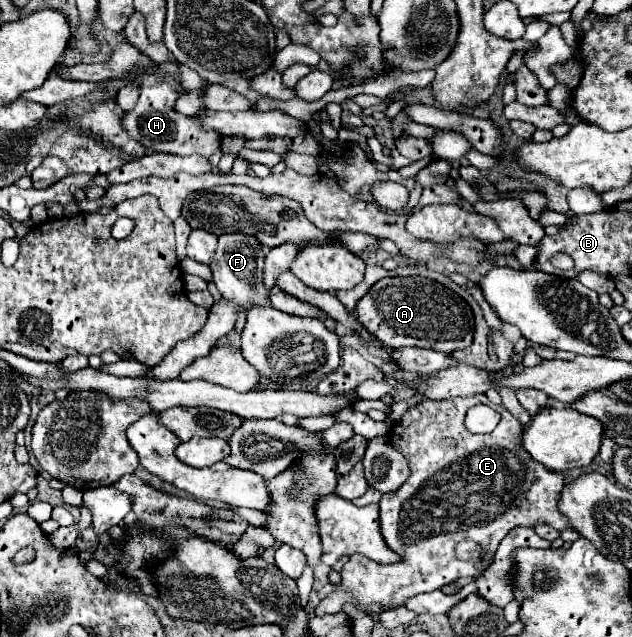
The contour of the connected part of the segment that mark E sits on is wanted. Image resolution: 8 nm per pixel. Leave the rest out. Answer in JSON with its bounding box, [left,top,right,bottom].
[314,395,568,617]

